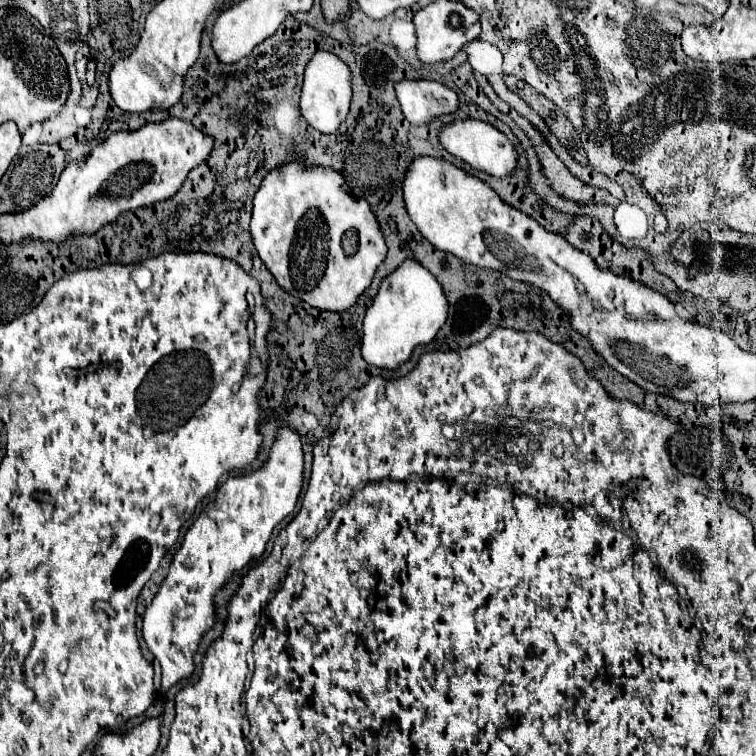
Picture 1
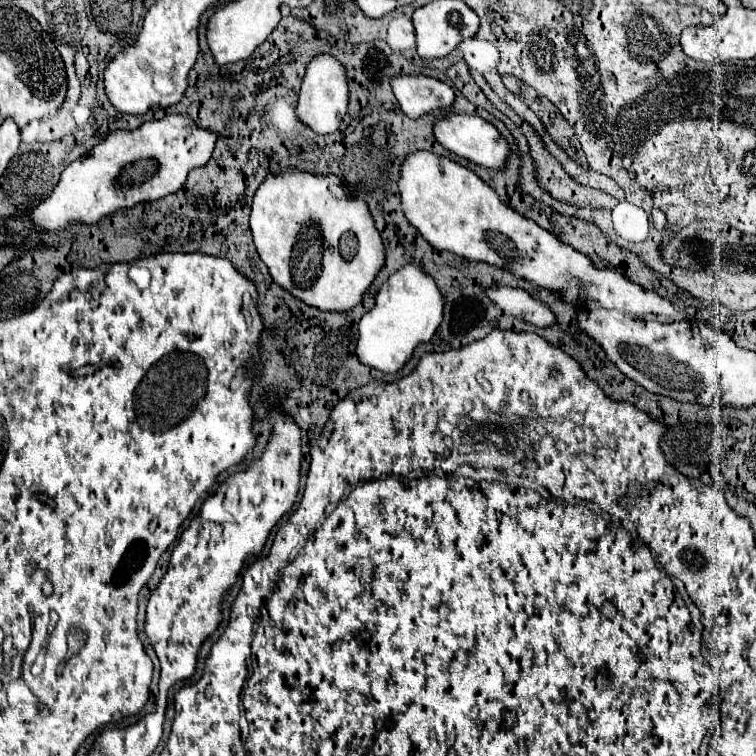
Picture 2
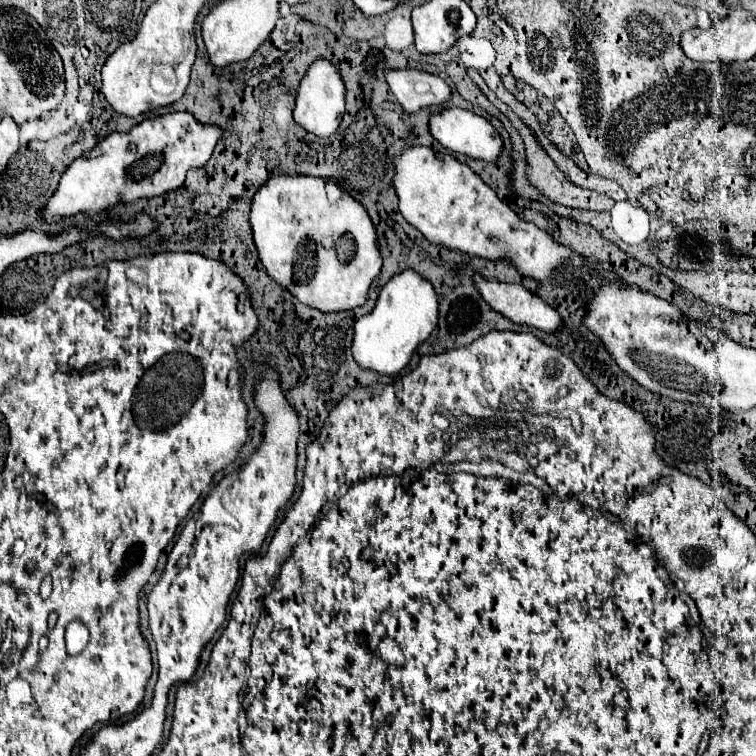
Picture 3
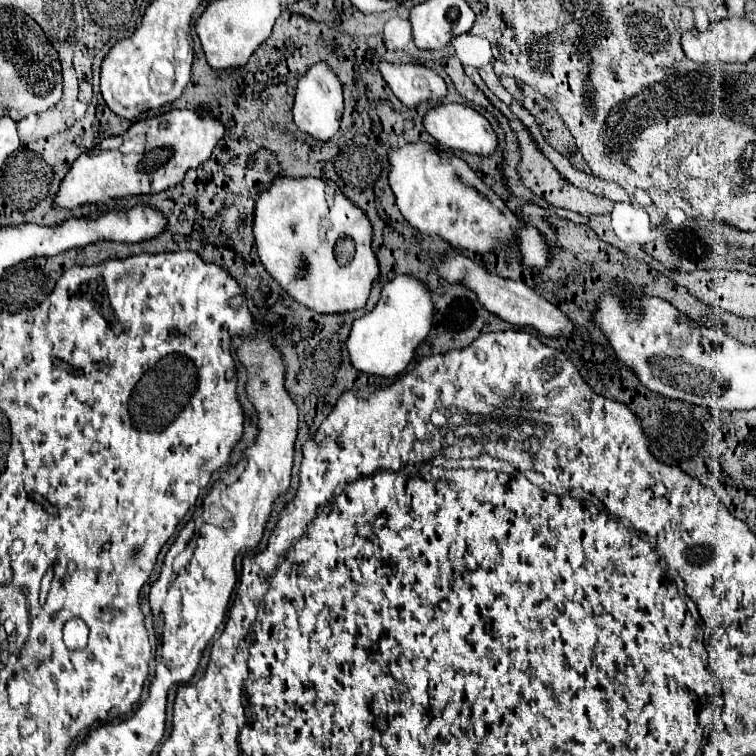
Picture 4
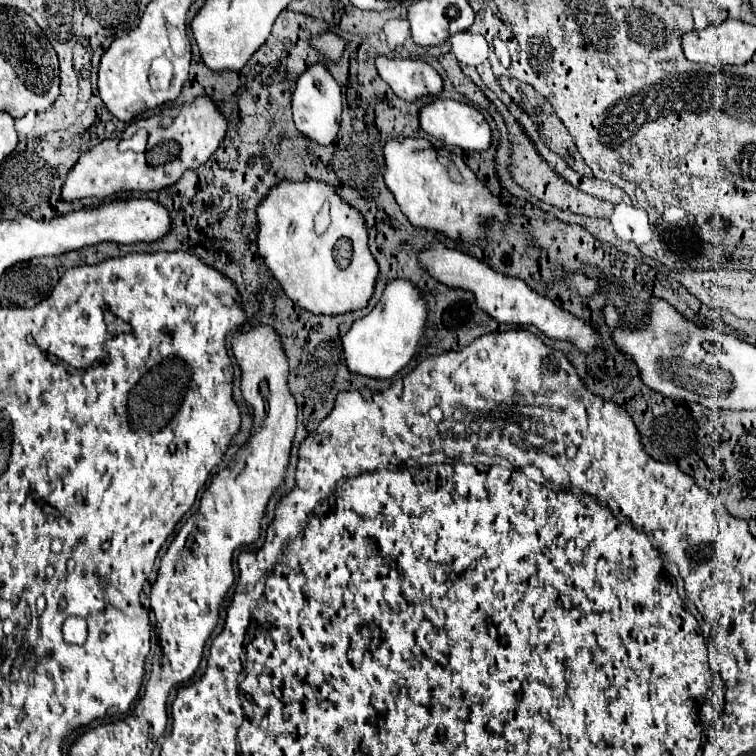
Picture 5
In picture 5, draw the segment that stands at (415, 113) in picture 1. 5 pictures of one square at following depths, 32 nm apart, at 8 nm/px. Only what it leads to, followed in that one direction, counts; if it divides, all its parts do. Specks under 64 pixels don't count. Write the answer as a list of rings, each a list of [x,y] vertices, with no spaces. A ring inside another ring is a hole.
[[[384,58],[376,60],[378,74],[394,94],[406,102],[414,102],[426,96],[438,98],[444,90],[444,82],[438,72],[422,60],[404,60],[404,58]]]

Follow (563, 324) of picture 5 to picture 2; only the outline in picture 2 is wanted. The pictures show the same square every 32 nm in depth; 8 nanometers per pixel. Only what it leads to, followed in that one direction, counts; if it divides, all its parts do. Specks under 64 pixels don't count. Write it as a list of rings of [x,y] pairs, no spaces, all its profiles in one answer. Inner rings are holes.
[[[492,288],[488,290],[488,296],[494,300],[494,304],[504,310],[510,316],[524,318],[526,322],[532,322],[536,326],[552,326],[554,314],[548,306],[544,306],[540,300],[534,300],[528,292],[516,290],[516,288]]]

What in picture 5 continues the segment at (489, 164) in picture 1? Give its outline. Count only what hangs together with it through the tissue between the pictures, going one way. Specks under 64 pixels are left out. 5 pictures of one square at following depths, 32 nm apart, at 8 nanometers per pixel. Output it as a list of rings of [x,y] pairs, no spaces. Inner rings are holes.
[[[440,98],[440,100],[424,106],[420,112],[420,126],[424,132],[428,132],[430,136],[434,136],[436,140],[440,140],[446,146],[456,146],[456,148],[462,148],[468,152],[482,152],[492,146],[492,130],[488,126],[488,122],[474,106],[464,104],[464,102]]]

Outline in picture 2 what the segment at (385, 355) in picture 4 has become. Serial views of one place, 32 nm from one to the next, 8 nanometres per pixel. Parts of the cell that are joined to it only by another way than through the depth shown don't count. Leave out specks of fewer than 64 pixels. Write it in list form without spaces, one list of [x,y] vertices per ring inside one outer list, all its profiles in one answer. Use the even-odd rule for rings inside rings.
[[[416,264],[402,266],[382,284],[372,310],[360,320],[356,342],[360,362],[382,372],[398,372],[410,360],[414,348],[436,334],[444,320],[444,306],[446,300],[428,272]]]

